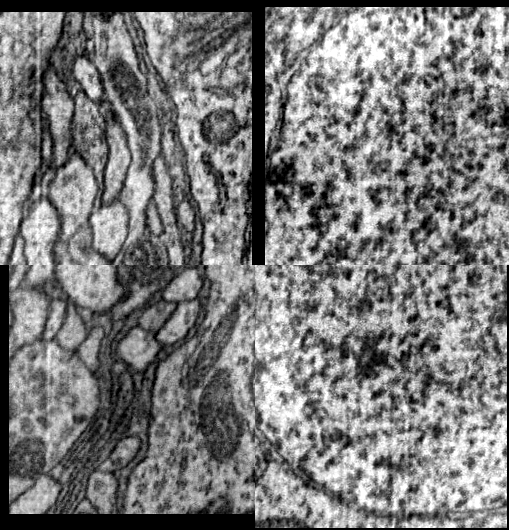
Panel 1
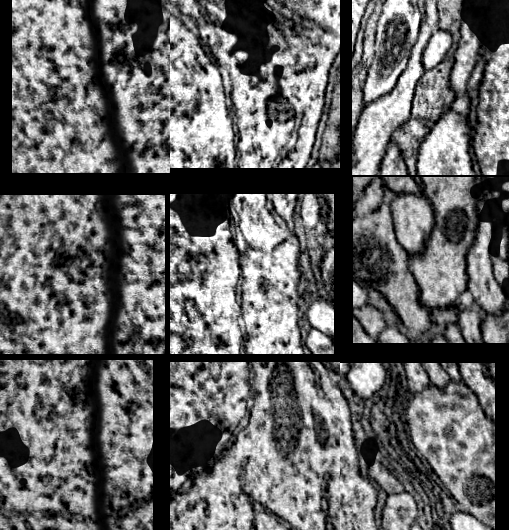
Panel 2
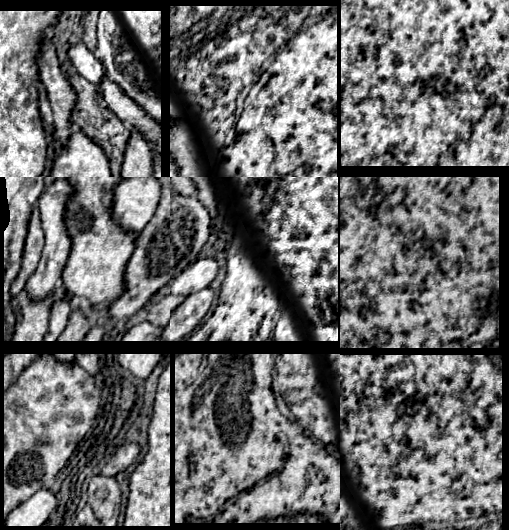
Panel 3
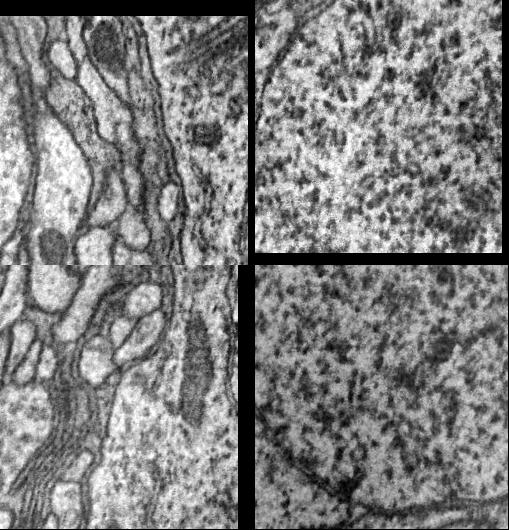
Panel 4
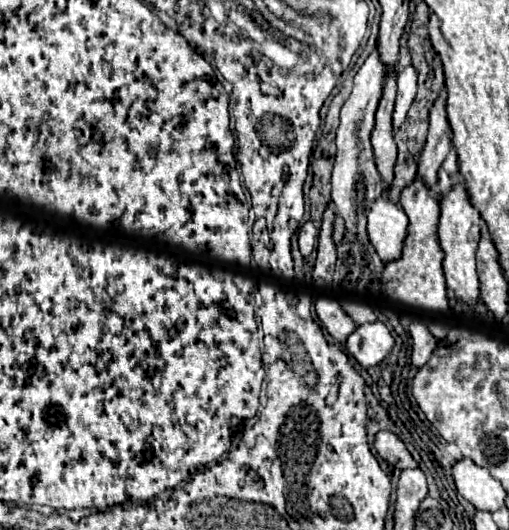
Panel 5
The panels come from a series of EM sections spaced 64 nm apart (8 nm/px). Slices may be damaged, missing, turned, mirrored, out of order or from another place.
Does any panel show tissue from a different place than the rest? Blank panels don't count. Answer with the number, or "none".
none

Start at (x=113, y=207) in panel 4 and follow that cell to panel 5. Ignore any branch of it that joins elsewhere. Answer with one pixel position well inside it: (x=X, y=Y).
(x=384, y=149)

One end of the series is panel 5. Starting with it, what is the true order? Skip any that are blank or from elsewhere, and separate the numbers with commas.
5, 1, 3, 2, 4

